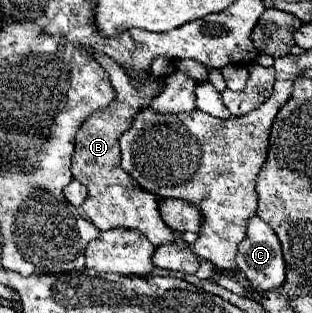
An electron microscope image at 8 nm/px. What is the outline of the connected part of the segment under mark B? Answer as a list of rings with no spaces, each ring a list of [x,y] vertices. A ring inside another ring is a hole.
[[[96,52],[94,54],[97,62],[107,69],[107,73],[111,75],[111,85],[117,93],[115,101],[105,107],[103,111],[95,111],[95,115],[91,115],[83,127],[77,133],[77,143],[75,143],[75,153],[73,153],[73,161],[71,161],[71,173],[73,177],[83,183],[87,187],[87,199],[81,205],[85,215],[101,229],[117,229],[117,227],[125,227],[125,229],[139,229],[153,245],[163,245],[163,243],[173,243],[175,241],[175,233],[163,223],[163,219],[159,219],[159,207],[157,207],[157,197],[143,191],[121,167],[121,151],[119,151],[119,135],[123,131],[127,131],[133,123],[133,117],[139,113],[139,109],[147,107],[151,103],[151,99],[155,95],[159,95],[161,91],[161,83],[163,79],[159,79],[157,83],[137,83],[135,79],[131,79],[119,63],[115,63],[113,59],[107,55]]]

